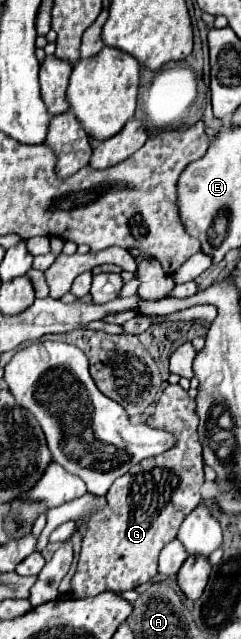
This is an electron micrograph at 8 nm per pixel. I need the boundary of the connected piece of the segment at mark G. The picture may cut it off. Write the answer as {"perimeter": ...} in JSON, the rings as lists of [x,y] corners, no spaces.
{"perimeter":[[[167,386],[159,398],[153,416],[147,420],[149,426],[175,432],[177,446],[161,456],[145,458],[133,466],[125,476],[107,492],[107,506],[95,512],[87,520],[87,534],[83,538],[77,572],[73,576],[73,590],[69,598],[97,596],[101,592],[125,592],[133,590],[143,582],[149,582],[157,574],[157,558],[165,544],[169,544],[185,516],[201,504],[203,478],[203,456],[197,436],[199,418],[195,414],[195,400],[179,386]]]}

